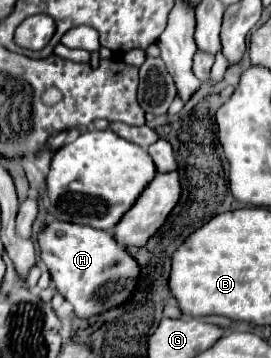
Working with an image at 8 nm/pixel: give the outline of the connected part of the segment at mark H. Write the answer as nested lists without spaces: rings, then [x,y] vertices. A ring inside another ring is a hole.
[[[54,222],[38,236],[40,256],[48,266],[54,286],[74,306],[78,318],[90,318],[100,312],[122,306],[138,290],[140,264],[116,242],[110,230],[96,230],[82,224]]]

